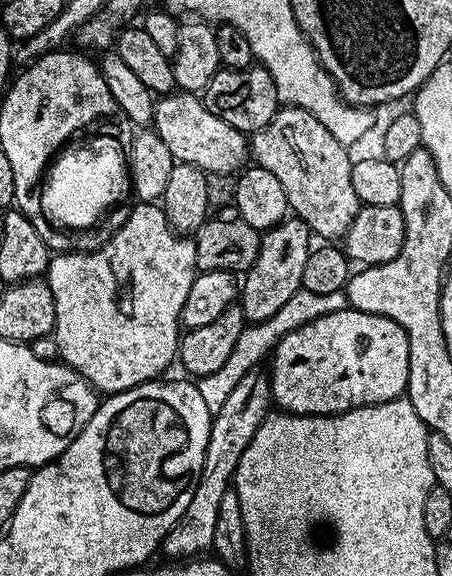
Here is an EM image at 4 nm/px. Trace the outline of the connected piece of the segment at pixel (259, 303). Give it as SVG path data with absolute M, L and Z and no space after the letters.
M298 218L282 220L276 228L269 228L262 233L257 262L253 262L253 266L242 277L241 295L237 300L247 321L256 324L257 322L265 322L265 318L273 318L273 314L277 314L277 310L281 310L281 306L285 306L285 302L289 302L289 298L293 298L296 290L302 288L301 274L305 274L305 262L309 258L312 247L313 233L304 220Z

